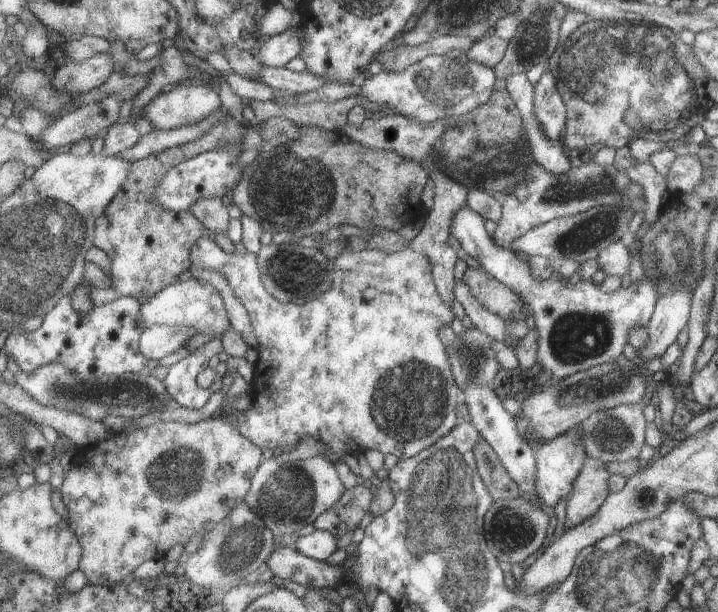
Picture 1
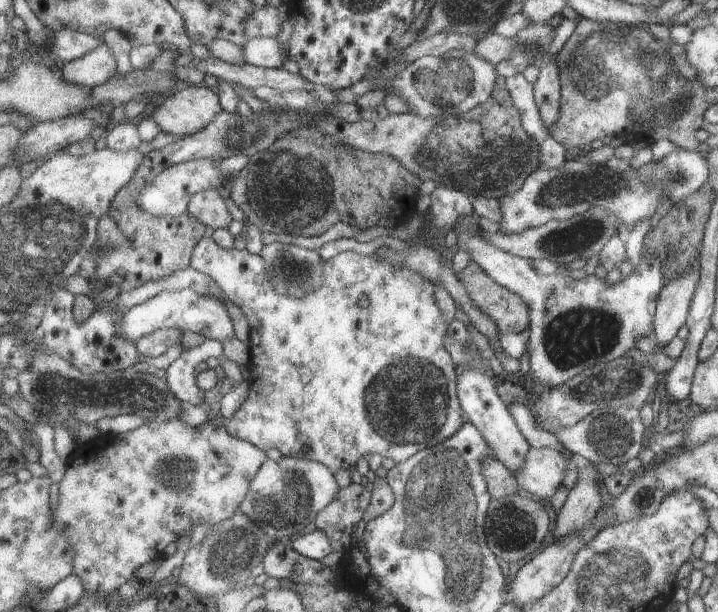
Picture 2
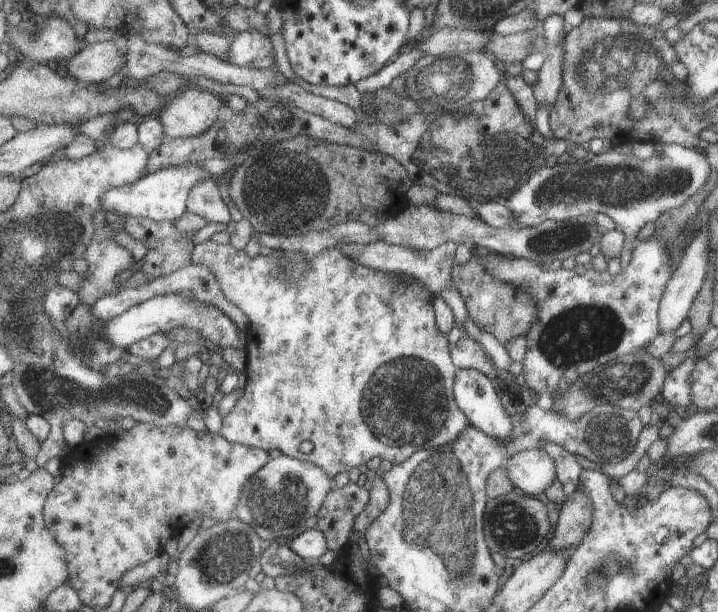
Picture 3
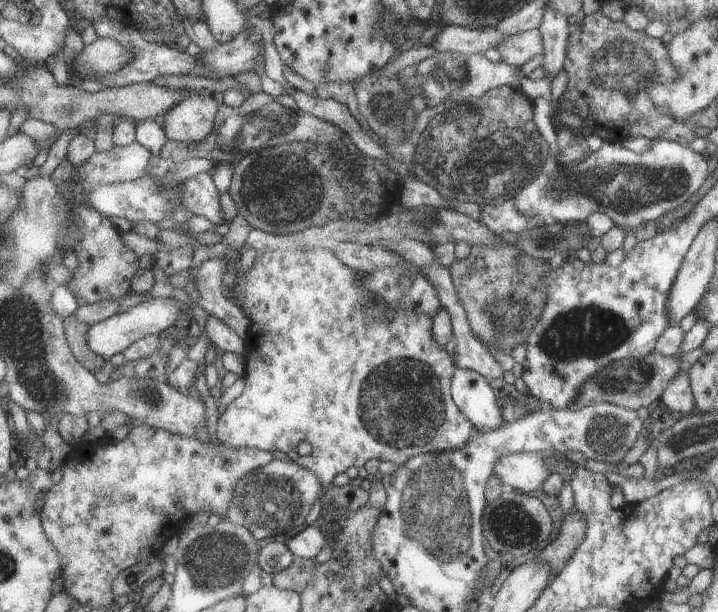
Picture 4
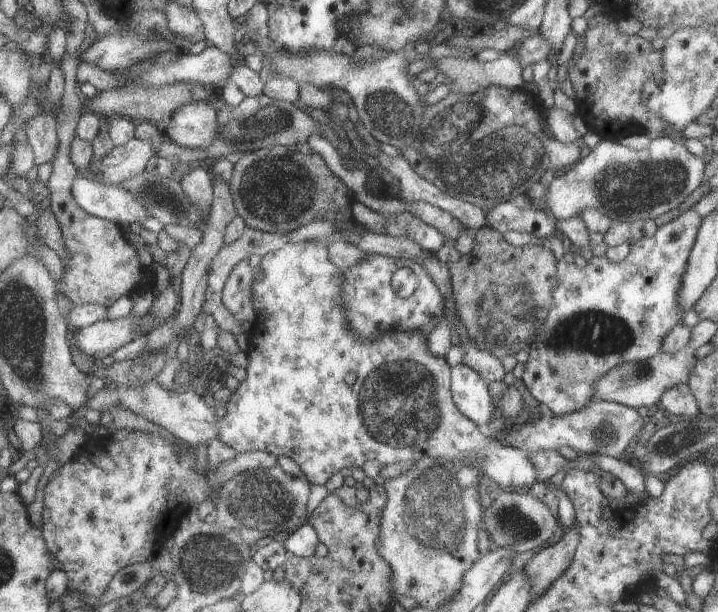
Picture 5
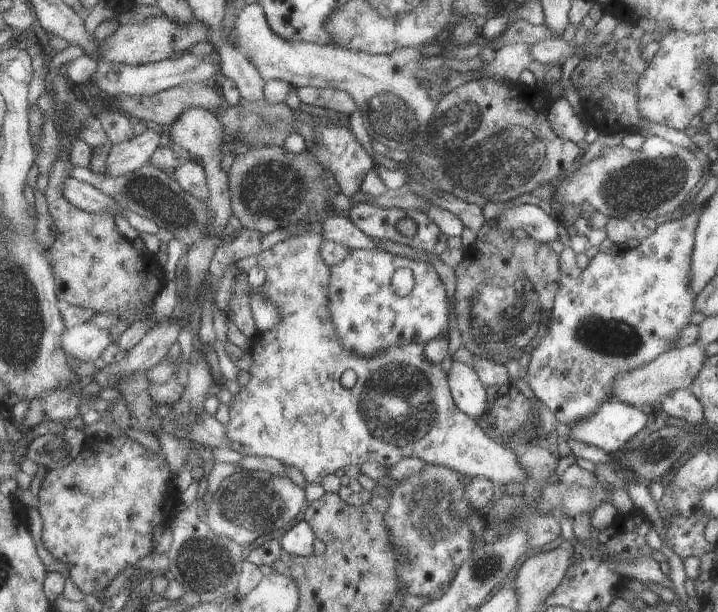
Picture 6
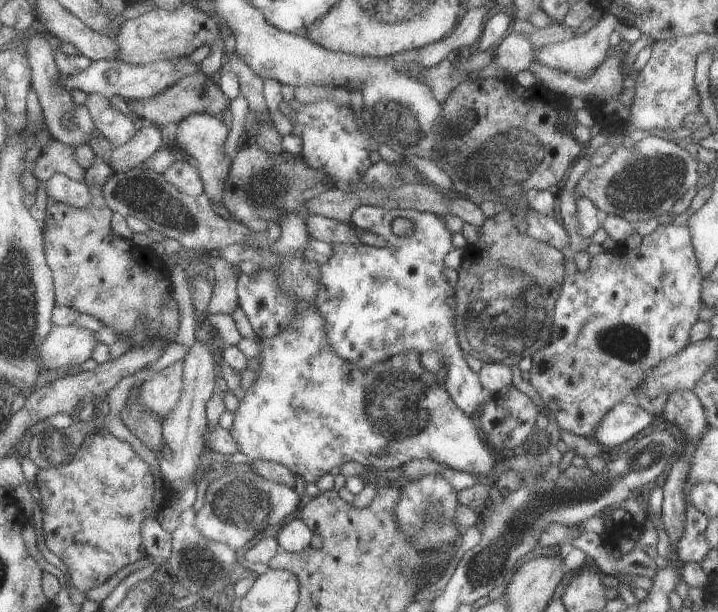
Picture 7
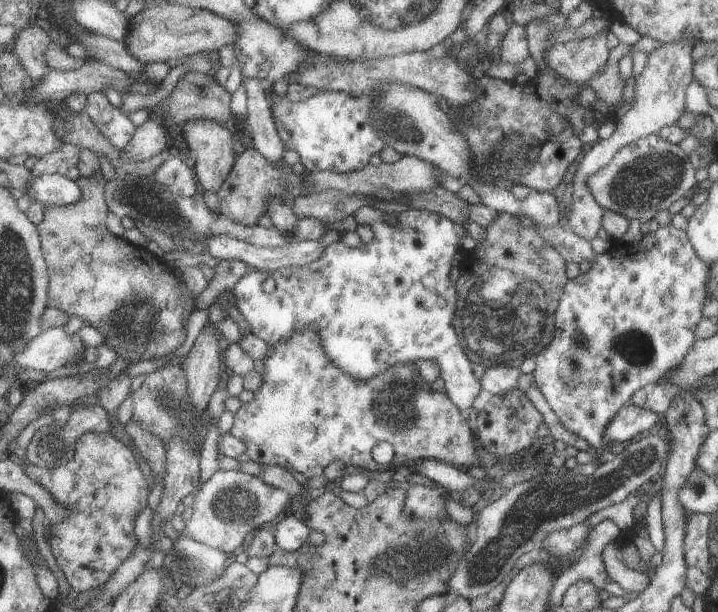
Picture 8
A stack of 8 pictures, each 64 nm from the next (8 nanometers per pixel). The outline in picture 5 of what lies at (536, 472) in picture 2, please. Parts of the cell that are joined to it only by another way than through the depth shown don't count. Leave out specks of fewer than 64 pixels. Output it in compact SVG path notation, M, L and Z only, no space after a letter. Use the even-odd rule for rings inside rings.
M304 241L301 243L289 242L282 248L275 251L270 251L262 256L260 260L260 268L263 273L262 278L254 279L251 284L251 300L252 306L258 313L266 313L265 319L256 318L256 321L247 330L247 358L248 365L247 377L239 384L239 388L231 394L230 400L226 404L226 415L217 419L217 436L224 444L234 448L237 453L244 451L262 451L278 456L288 456L292 458L303 474L311 484L320 484L324 486L331 476L340 472L342 468L362 466L366 460L376 459L385 464L400 462L401 460L413 460L415 462L420 459L431 458L431 460L461 460L463 463L468 463L478 467L486 477L495 480L503 489L509 486L529 488L536 480L536 469L530 461L528 451L517 449L516 447L505 447L501 445L494 436L488 433L485 429L480 428L473 420L470 420L462 413L460 420L460 409L452 400L450 394L450 364L446 362L446 358L435 355L428 346L427 334L422 331L415 333L414 331L388 331L387 334L380 335L378 339L366 339L359 341L349 331L349 320L345 306L341 296L343 296L343 278L344 270L337 266L331 259L330 253L327 251L326 245L320 244L319 241ZM348 372L356 372L356 382L354 384L346 384L344 378Z

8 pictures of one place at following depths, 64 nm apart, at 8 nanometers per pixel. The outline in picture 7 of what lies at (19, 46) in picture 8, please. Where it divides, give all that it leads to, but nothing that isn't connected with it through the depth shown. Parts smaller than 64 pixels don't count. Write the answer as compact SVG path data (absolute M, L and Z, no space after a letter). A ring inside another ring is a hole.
M35 34L29 38L24 55L28 59L31 68L31 84L43 108L45 124L50 129L51 136L71 147L88 143L92 132L96 129L92 117L88 107L85 104L77 105L73 101L71 92L61 85L61 72L55 63L50 44L44 38L39 39L38 34Z

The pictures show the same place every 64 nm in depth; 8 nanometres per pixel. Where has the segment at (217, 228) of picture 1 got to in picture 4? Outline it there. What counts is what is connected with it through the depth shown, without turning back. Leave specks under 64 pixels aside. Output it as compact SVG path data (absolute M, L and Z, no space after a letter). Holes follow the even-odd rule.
M198 173L184 182L183 202L192 210L193 214L204 216L214 224L223 224L225 212L218 190L212 181L212 173Z

